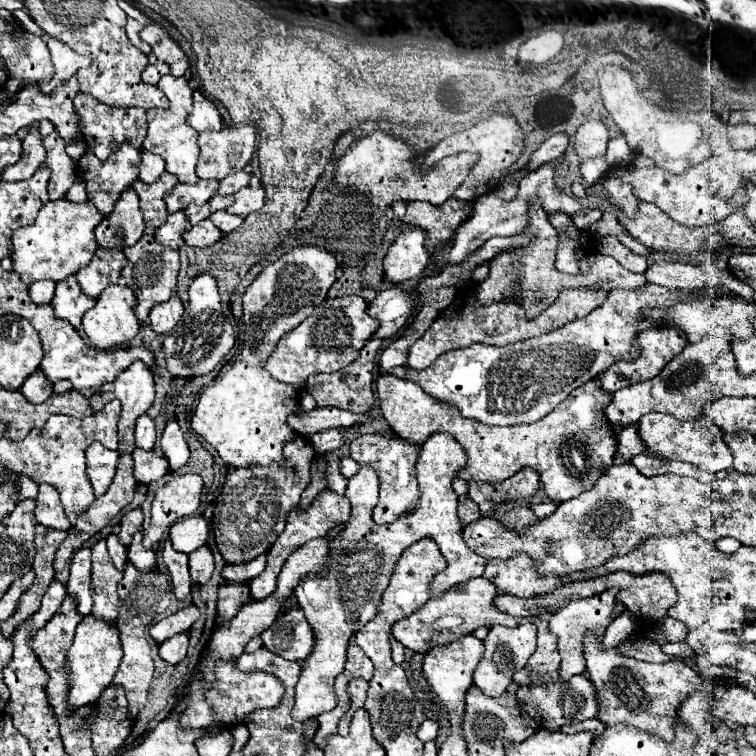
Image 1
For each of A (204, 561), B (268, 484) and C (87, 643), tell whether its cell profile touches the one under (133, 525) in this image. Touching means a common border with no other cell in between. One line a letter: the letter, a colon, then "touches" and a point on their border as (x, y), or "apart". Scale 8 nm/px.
A: apart
B: apart
C: apart

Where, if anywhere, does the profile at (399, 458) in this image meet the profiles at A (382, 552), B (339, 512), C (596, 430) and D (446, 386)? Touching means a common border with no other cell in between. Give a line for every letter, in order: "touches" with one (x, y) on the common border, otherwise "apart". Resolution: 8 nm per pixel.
A: touches (378, 497)
B: apart
C: touches (407, 440)
D: apart

